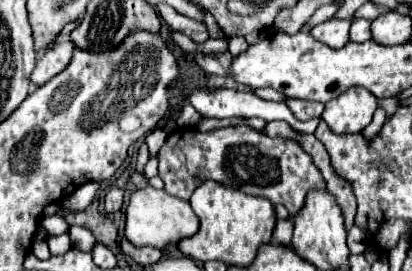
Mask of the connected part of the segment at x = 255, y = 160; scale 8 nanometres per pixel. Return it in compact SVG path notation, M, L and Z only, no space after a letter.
M238 124L238 126L228 126L228 128L218 128L218 132L204 132L200 134L195 128L185 129L178 128L173 132L180 130L180 138L176 144L169 146L167 141L158 152L160 158L160 178L164 180L164 190L172 196L178 196L182 200L190 200L192 192L206 180L218 180L224 186L230 188L238 188L246 194L256 194L256 196L264 196L268 198L272 204L284 204L286 210L290 212L290 216L294 218L300 212L300 206L304 206L304 198L308 196L308 190L326 190L326 182L320 174L320 170L316 168L312 156L296 142L290 138L282 138L282 136L266 136L264 132L258 132L246 124Z

